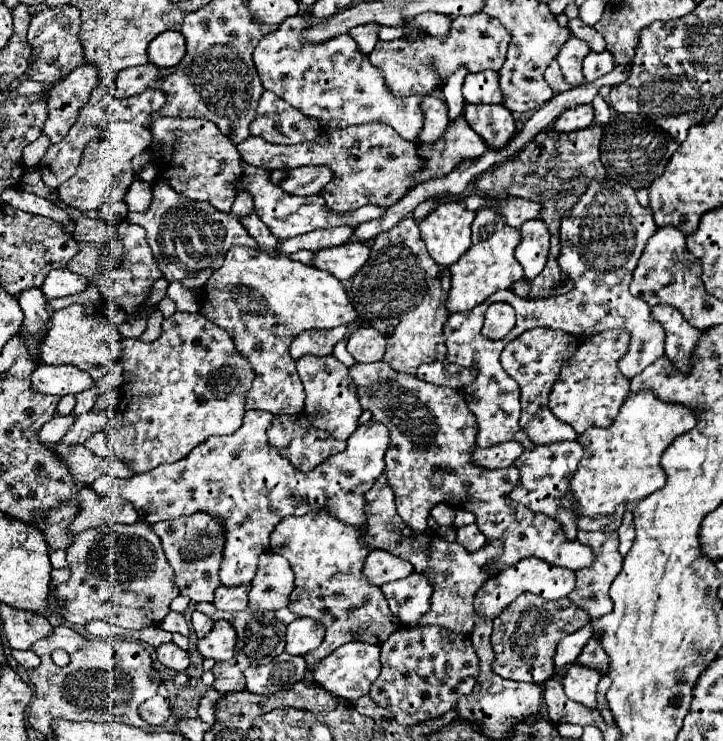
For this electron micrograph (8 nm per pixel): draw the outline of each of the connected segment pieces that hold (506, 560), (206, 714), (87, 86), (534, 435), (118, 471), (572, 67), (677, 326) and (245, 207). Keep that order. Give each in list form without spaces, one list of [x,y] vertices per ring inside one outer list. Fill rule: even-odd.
[[[384,362],[354,364],[350,366],[350,374],[362,410],[370,410],[372,420],[384,424],[390,432],[384,474],[394,490],[398,514],[412,530],[424,532],[430,510],[444,502],[458,510],[470,510],[488,540],[504,540],[504,554],[496,562],[498,570],[528,556],[568,570],[580,570],[594,562],[596,556],[592,548],[580,540],[568,542],[560,522],[544,514],[534,514],[526,506],[518,506],[510,500],[508,494],[518,482],[518,470],[514,466],[486,470],[470,462],[472,446],[476,446],[476,418],[466,408],[462,394],[452,388],[426,384],[412,374],[394,372]]]
[[[210,688],[210,690],[206,690],[206,694],[202,696],[202,700],[200,700],[200,706],[198,706],[198,716],[200,716],[200,720],[204,720],[204,722],[208,722],[208,724],[214,724],[214,704],[218,702],[222,698],[222,694],[220,692],[216,692],[214,688]]]
[[[80,64],[64,80],[56,82],[48,90],[48,120],[44,124],[44,134],[52,144],[62,142],[76,122],[78,110],[88,100],[92,88],[98,84],[98,70],[92,64]]]
[[[532,328],[526,330],[520,338],[514,338],[504,346],[500,362],[502,368],[518,382],[520,386],[520,404],[522,404],[522,414],[520,414],[520,428],[528,434],[528,438],[534,444],[552,444],[560,440],[576,440],[578,434],[574,432],[572,426],[560,422],[550,406],[548,398],[552,392],[552,386],[556,378],[560,376],[560,368],[572,354],[576,352],[576,338],[572,334],[566,334],[562,330],[550,330],[550,328]]]
[[[48,444],[48,448],[60,456],[60,460],[68,466],[70,474],[78,480],[78,484],[84,484],[84,486],[90,486],[102,474],[114,474],[120,478],[130,478],[134,474],[118,458],[114,458],[114,460],[100,458],[100,456],[92,454],[86,446]]]
[[[570,36],[568,42],[560,48],[560,54],[558,54],[558,64],[560,64],[560,70],[566,78],[566,82],[570,86],[578,86],[584,82],[584,76],[582,76],[582,60],[584,56],[590,52],[588,44],[582,42],[580,38],[576,36]]]
[[[656,306],[652,308],[652,316],[666,332],[666,358],[672,366],[676,366],[676,370],[690,370],[696,342],[704,336],[704,332],[688,326],[688,322],[684,322],[680,312],[672,306]]]
[[[238,190],[236,200],[234,200],[234,206],[232,206],[232,214],[246,216],[252,210],[254,210],[254,206],[252,206],[252,196],[248,194],[248,190]]]

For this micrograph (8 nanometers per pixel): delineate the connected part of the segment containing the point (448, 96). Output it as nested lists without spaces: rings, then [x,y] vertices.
[[[460,68],[456,70],[448,82],[444,84],[442,88],[442,94],[444,94],[444,100],[450,108],[450,122],[456,122],[460,114],[464,114],[464,98],[462,98],[462,82],[464,82],[464,76],[466,76],[466,70]]]

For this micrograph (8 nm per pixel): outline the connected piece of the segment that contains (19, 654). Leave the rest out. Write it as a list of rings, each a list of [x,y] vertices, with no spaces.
[[[12,650],[12,656],[26,670],[30,670],[30,668],[34,668],[34,666],[40,664],[40,658],[32,650]]]

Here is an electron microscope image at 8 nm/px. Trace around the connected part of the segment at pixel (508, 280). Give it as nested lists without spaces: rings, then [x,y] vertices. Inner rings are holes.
[[[482,208],[472,222],[472,240],[474,242],[470,250],[462,254],[462,258],[448,268],[452,274],[452,288],[446,300],[450,314],[472,310],[474,306],[482,304],[488,296],[492,296],[496,290],[510,288],[512,282],[524,278],[522,266],[514,258],[514,248],[520,242],[520,230],[506,226],[502,216],[494,214],[488,208]]]

